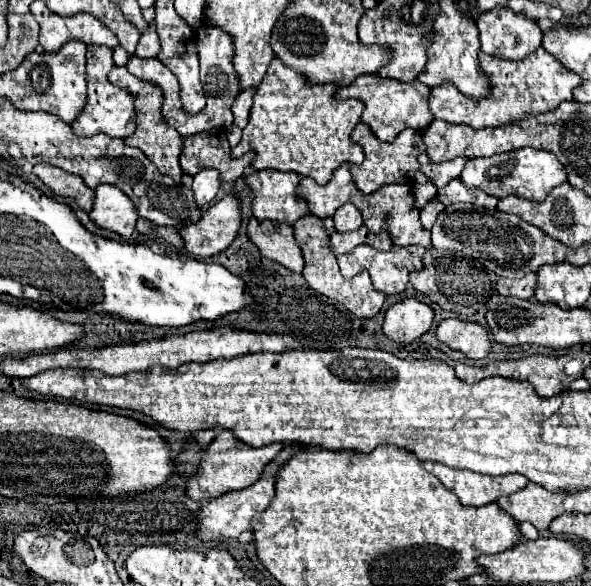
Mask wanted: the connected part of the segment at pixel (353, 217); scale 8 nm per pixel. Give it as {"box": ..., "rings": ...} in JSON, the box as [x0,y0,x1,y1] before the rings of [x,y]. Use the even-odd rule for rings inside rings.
{"box":[334,204,362,232],"rings":[[[344,204],[338,212],[334,212],[334,226],[338,232],[352,232],[362,226],[362,214],[354,208],[354,204]]]}

